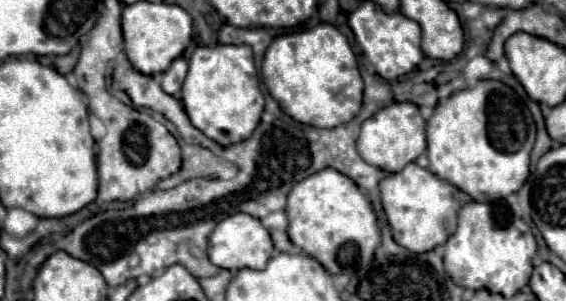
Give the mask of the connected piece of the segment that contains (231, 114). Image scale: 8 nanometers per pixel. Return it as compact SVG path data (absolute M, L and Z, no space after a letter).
M200 46L188 60L188 76L182 86L182 104L190 122L208 138L230 146L250 138L264 110L264 96L254 68L250 46Z

